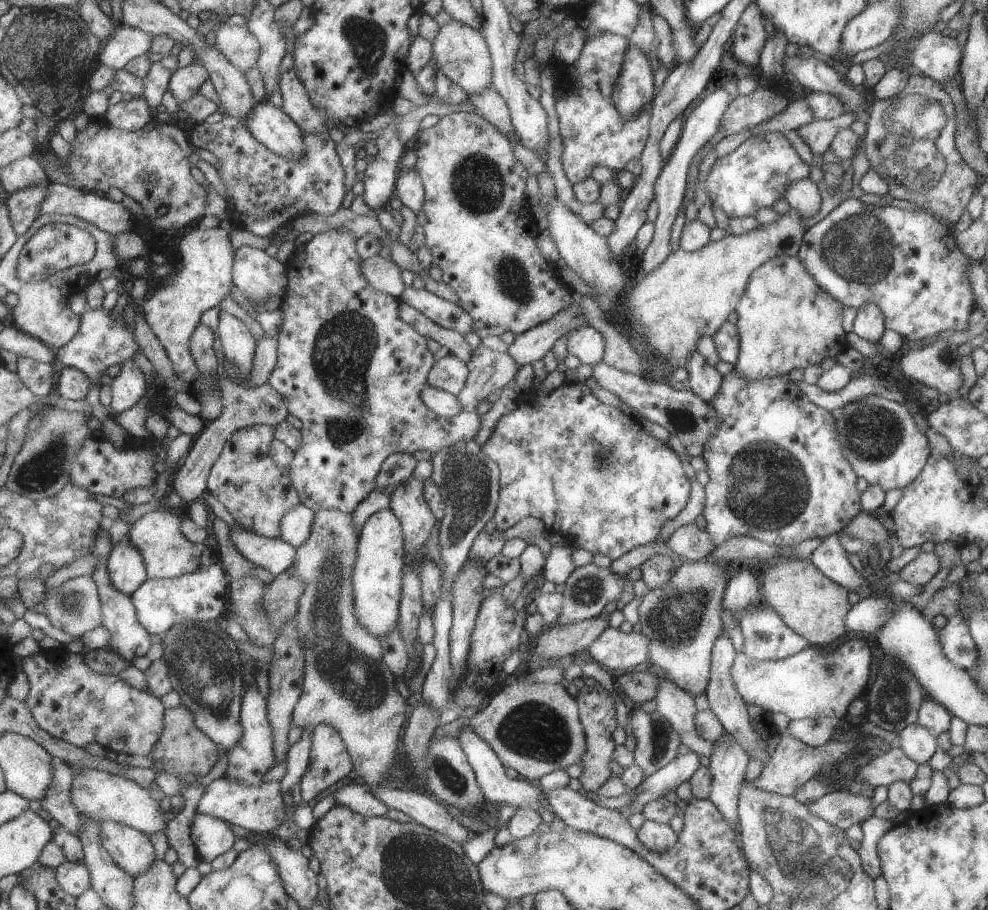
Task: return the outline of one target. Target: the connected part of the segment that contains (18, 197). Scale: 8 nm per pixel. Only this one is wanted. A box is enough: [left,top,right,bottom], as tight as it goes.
[7,186,49,235]

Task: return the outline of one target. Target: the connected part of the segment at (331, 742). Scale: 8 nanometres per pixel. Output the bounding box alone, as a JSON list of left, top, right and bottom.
[301,724,356,804]

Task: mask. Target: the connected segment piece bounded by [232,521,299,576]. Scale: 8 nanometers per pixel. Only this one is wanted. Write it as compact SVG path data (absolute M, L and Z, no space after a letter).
M238 521L232 525L232 540L244 556L271 570L276 576L295 566L299 548L283 538L268 538L250 532Z

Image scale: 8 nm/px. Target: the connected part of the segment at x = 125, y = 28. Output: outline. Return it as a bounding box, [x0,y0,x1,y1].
[101,23,155,70]

